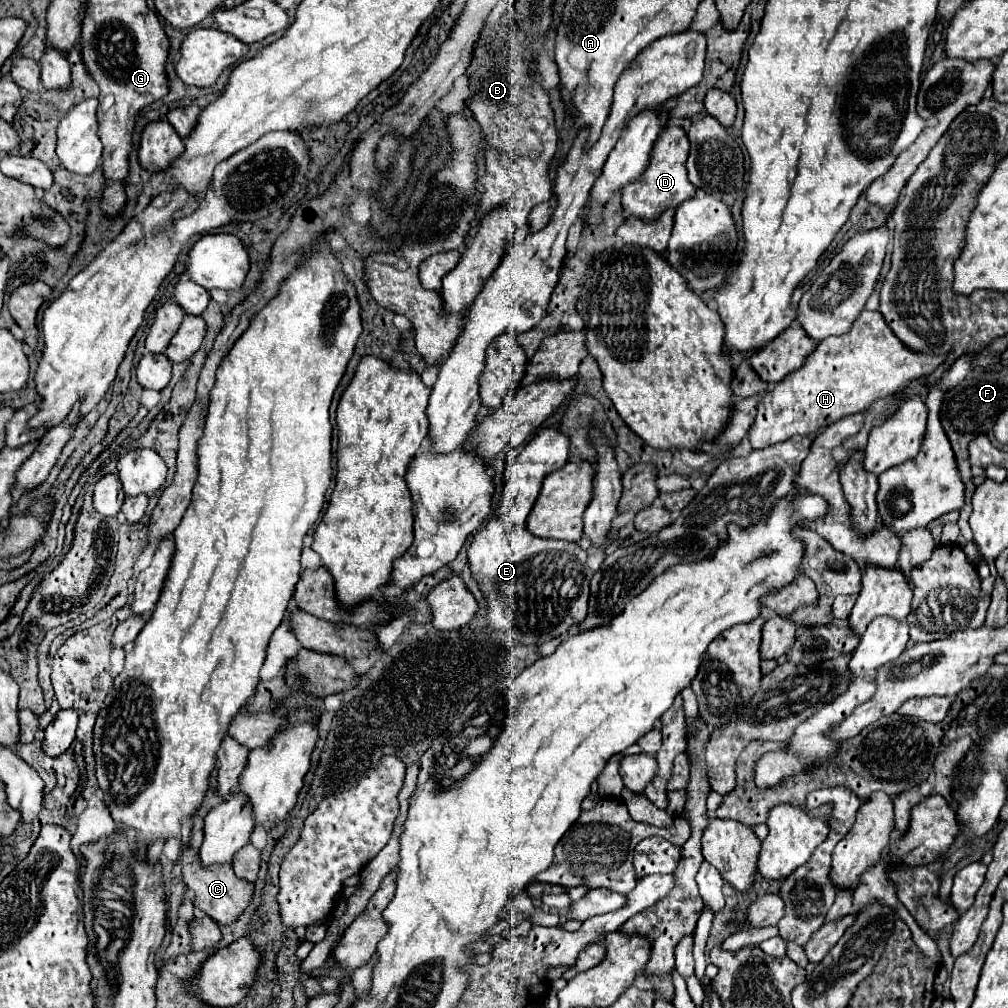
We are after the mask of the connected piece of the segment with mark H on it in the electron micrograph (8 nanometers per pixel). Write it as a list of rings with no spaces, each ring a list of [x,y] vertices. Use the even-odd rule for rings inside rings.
[[[862,311],[846,335],[820,341],[798,371],[786,375],[764,395],[748,441],[754,449],[764,449],[792,435],[816,435],[834,421],[866,411],[874,401],[898,393],[910,381],[932,375],[944,359],[944,355],[918,353],[906,347],[880,311]]]

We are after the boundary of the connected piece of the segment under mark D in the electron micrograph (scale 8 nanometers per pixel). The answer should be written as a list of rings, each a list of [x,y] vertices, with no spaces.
[[[680,125],[664,127],[662,133],[658,135],[656,143],[654,143],[654,149],[652,149],[652,155],[650,155],[650,165],[642,173],[642,179],[638,179],[636,183],[630,183],[630,187],[626,187],[626,191],[622,191],[624,209],[630,215],[642,219],[644,223],[652,223],[668,207],[676,209],[682,201],[694,197],[696,187],[690,183],[688,171],[686,171],[688,151],[690,151],[690,141],[688,141],[684,129]]]

